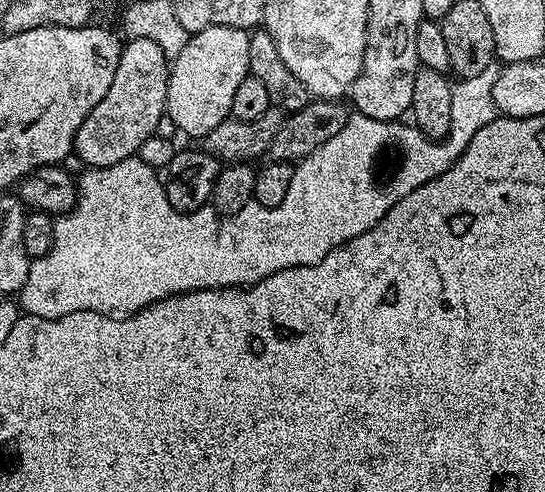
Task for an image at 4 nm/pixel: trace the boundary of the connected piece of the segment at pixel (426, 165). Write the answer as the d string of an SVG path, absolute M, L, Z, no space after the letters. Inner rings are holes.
M496 65L488 66L483 68L483 72L479 72L479 76L462 78L454 85L453 95L451 96L451 128L449 129L449 135L444 140L428 138L426 134L417 129L416 125L408 124L409 126L404 126L406 123L401 120L380 122L379 120L371 120L362 114L354 113L347 120L347 124L343 124L343 128L339 128L339 132L335 132L335 136L331 136L331 140L327 140L327 144L315 148L315 152L311 152L311 156L302 158L300 162L293 166L293 179L287 188L287 196L283 200L283 204L279 204L275 208L267 208L263 204L251 201L243 208L239 208L239 212L232 215L228 220L223 220L222 215L218 214L212 205L201 206L190 214L184 214L175 208L171 208L171 204L165 195L165 183L162 175L140 156L119 160L119 164L111 164L107 168L86 169L84 171L86 174L79 178L77 203L54 221L53 246L41 258L34 258L29 263L27 280L19 291L19 299L21 298L21 302L19 301L20 309L33 318L58 318L59 316L67 316L71 312L87 312L88 310L110 316L128 316L137 313L139 310L145 310L151 304L155 304L164 298L170 298L175 294L186 294L192 290L226 290L228 286L236 286L238 288L254 286L256 282L271 276L275 272L283 272L287 268L299 268L300 266L315 264L319 260L323 260L323 256L327 256L327 252L331 252L335 248L339 248L347 240L355 240L355 236L375 228L375 224L379 224L379 220L383 220L383 216L387 216L389 209L400 198L415 192L415 188L427 184L432 178L438 178L443 172L447 172L447 168L455 165L461 153L467 148L467 144L471 144L471 139L474 138L475 132L479 132L479 128L491 124L493 119L498 117L497 109L491 96L491 88L495 88L497 72L498 67ZM392 142L397 146L401 146L401 163L398 164L397 171L390 176L389 182L385 182L380 186L377 183L377 157L381 154L381 146L389 146Z

